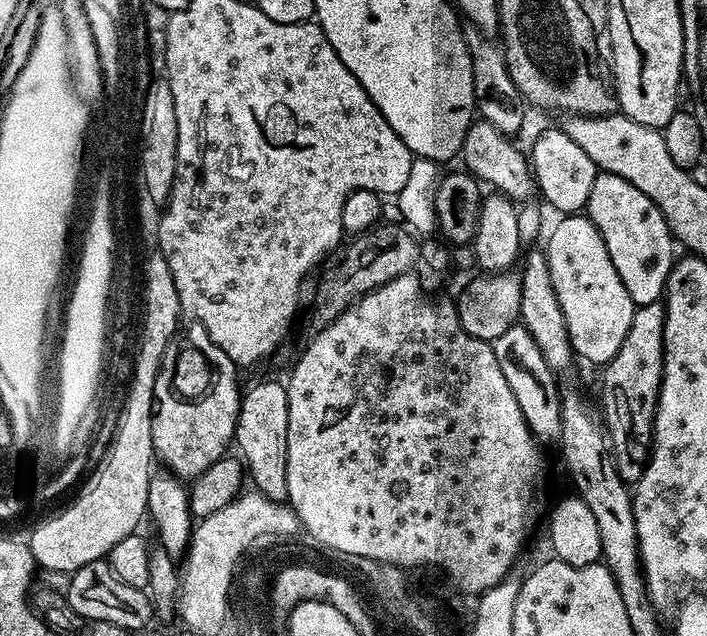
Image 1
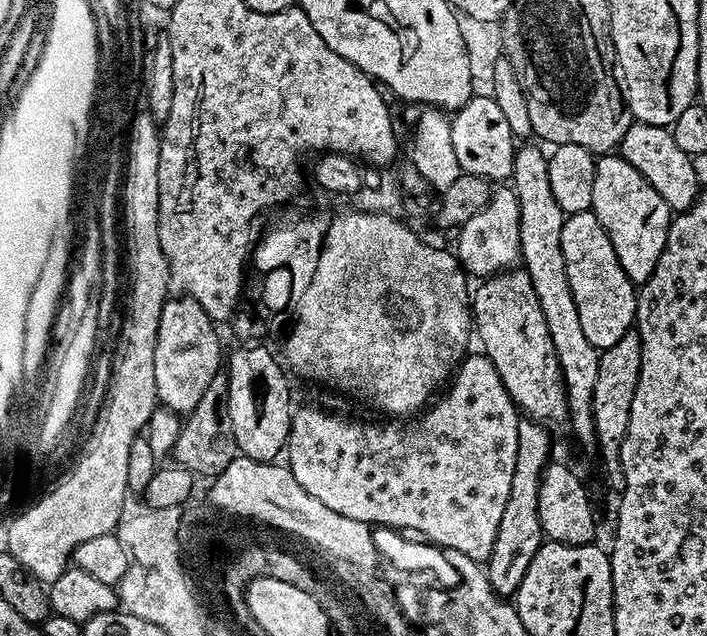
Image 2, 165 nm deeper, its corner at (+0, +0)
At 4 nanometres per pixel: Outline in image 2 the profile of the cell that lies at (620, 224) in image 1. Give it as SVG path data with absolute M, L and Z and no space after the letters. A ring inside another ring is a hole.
M604 154L597 159L594 174L592 211L602 222L616 251L622 270L633 285L642 286L658 266L660 248L648 248L668 231L670 209L658 191L638 170L619 154Z

